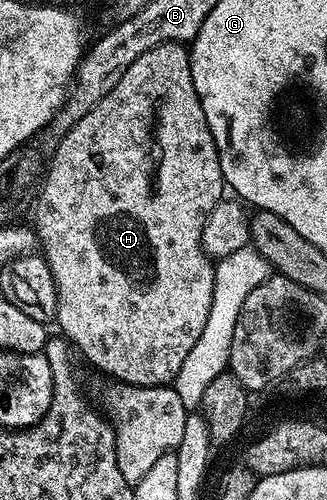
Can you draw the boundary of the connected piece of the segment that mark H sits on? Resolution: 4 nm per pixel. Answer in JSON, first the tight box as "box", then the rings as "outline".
{"box":[35,44,227,387],"outline":[[[160,44],[147,54],[139,54],[131,66],[127,66],[127,74],[119,78],[119,86],[107,94],[93,107],[75,126],[65,131],[64,136],[56,141],[57,149],[53,152],[53,165],[45,176],[45,185],[41,188],[41,197],[37,200],[37,221],[35,227],[40,247],[47,266],[55,280],[57,291],[57,314],[55,324],[61,327],[60,335],[74,345],[101,372],[113,376],[114,381],[123,384],[137,384],[139,387],[172,385],[179,374],[179,366],[183,366],[187,354],[191,354],[191,346],[199,340],[203,325],[207,322],[207,314],[211,310],[211,294],[207,290],[197,290],[197,276],[213,276],[214,261],[204,254],[198,254],[201,231],[205,225],[207,214],[212,208],[222,203],[221,191],[227,185],[221,167],[219,154],[211,136],[165,136],[161,128],[205,128],[207,118],[203,114],[203,106],[199,102],[199,94],[195,94],[195,86],[191,78],[191,62],[189,48],[185,44]]]}

